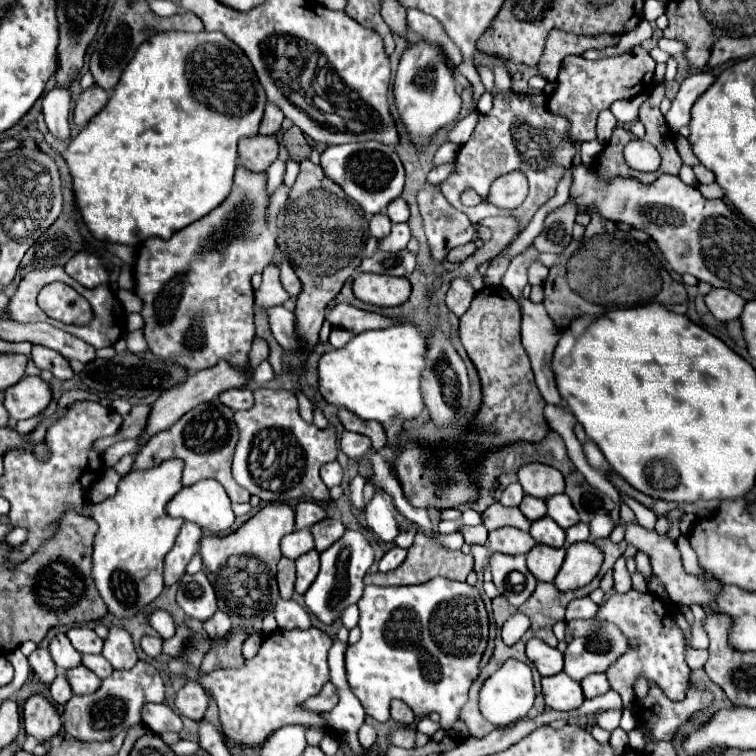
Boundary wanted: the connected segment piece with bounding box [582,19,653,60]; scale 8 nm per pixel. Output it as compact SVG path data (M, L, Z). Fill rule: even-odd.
M643 19L633 31L620 35L618 45L603 50L588 50L582 54L582 57L588 60L597 60L618 56L635 45L641 44L647 37L649 38L649 34L653 33L652 28L649 26L651 26L650 23Z

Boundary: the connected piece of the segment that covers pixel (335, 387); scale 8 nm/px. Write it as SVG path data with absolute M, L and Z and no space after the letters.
M398 324L384 330L368 330L358 336L354 336L344 348L332 350L322 354L318 362L318 374L320 374L320 392L324 400L328 400L334 406L344 406L358 414L362 420L378 420L386 426L390 450L396 454L400 448L400 434L402 434L402 422L408 418L420 416L424 410L424 398L422 398L422 370L426 368L426 352L428 352L428 338L426 332L420 330L416 324Z

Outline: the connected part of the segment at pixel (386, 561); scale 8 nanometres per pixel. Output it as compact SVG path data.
M394 546L394 548L390 548L390 550L382 556L378 568L380 568L380 572L394 570L394 568L398 568L398 566L404 562L404 558L406 558L406 550L400 548L400 546Z

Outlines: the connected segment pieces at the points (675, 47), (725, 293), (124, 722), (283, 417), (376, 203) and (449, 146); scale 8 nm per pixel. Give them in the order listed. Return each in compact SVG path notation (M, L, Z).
M662 36L658 40L658 48L662 48L664 52L668 52L670 56L676 56L676 54L680 54L684 50L684 44L682 42L676 42L676 40L668 40L668 38Z
M714 288L704 296L704 302L708 310L714 314L716 320L720 322L730 322L736 320L742 314L742 308L746 304L744 298L734 294L732 290L726 288Z
M136 662L136 666L132 670L114 670L108 678L102 680L100 688L92 694L84 694L84 696L72 696L68 704L64 704L64 712L62 712L62 720L64 720L64 730L66 730L66 736L72 736L76 740L82 740L82 742L104 742L104 740L110 740L114 738L116 734L136 726L136 724L142 724L142 706L150 704L150 702L164 702L164 682L162 682L162 676L158 674L158 670L148 664L148 662Z
M258 388L254 390L254 406L246 412L236 412L234 418L240 430L240 442L236 446L232 474L242 488L260 496L264 502L332 500L318 470L322 464L336 460L336 428L328 424L328 428L320 430L308 424L298 412L294 392Z
M360 142L360 144L342 144L342 146L328 146L320 156L320 166L324 168L324 174L334 180L342 190L354 198L366 214L374 214L370 218L370 234L374 238L384 238L390 234L392 222L384 212L386 206L402 194L404 188L404 166L394 152L392 146L386 146L382 142Z
M446 142L446 144L442 144L442 146L436 150L436 154L434 154L434 166L454 162L458 148L460 148L460 146L456 146L454 142Z

